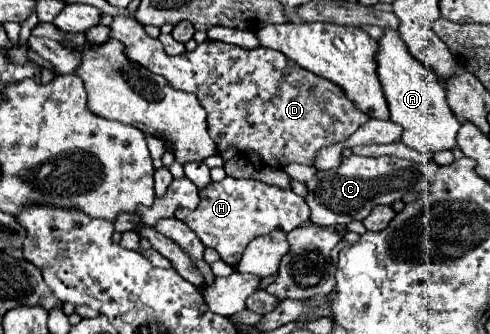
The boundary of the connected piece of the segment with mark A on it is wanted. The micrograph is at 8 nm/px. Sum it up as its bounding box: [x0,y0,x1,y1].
[377,28,459,154]

